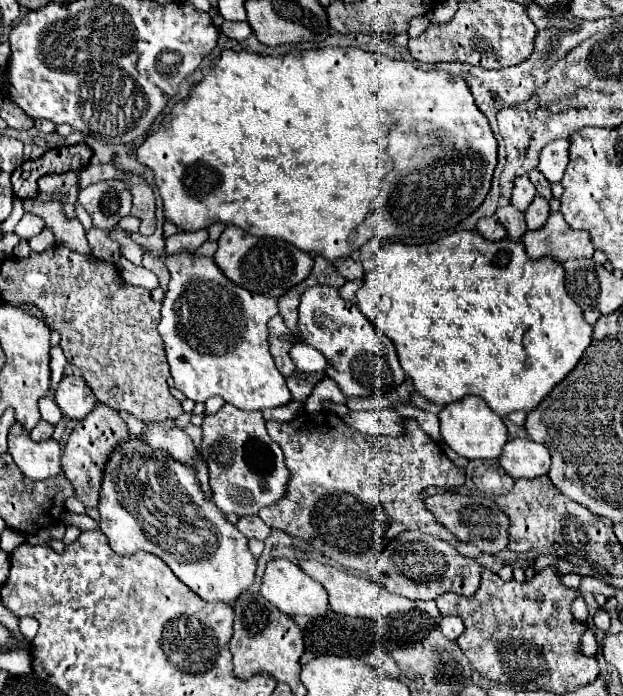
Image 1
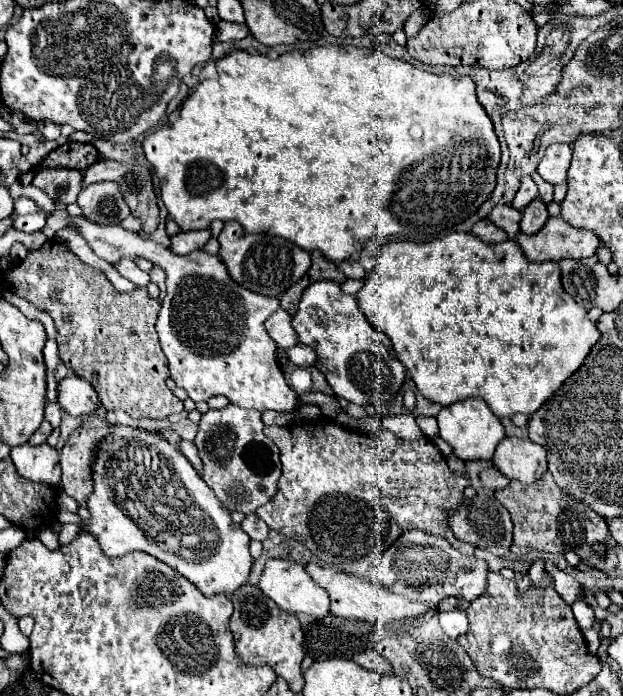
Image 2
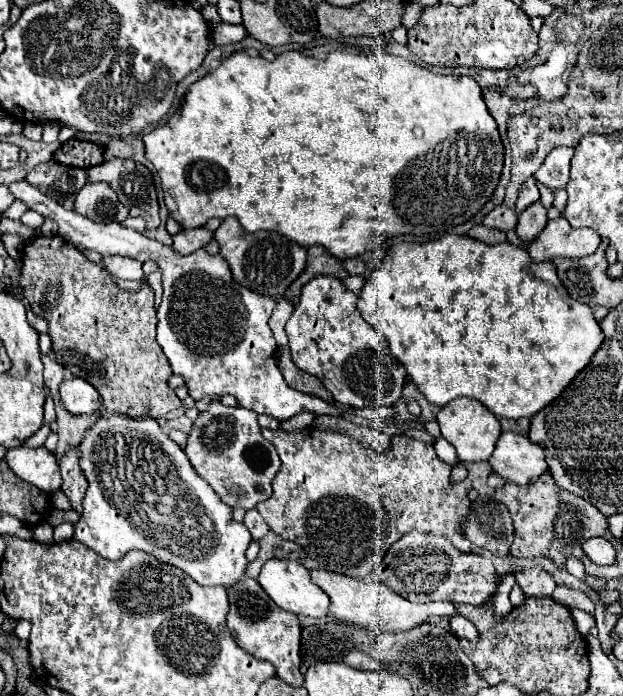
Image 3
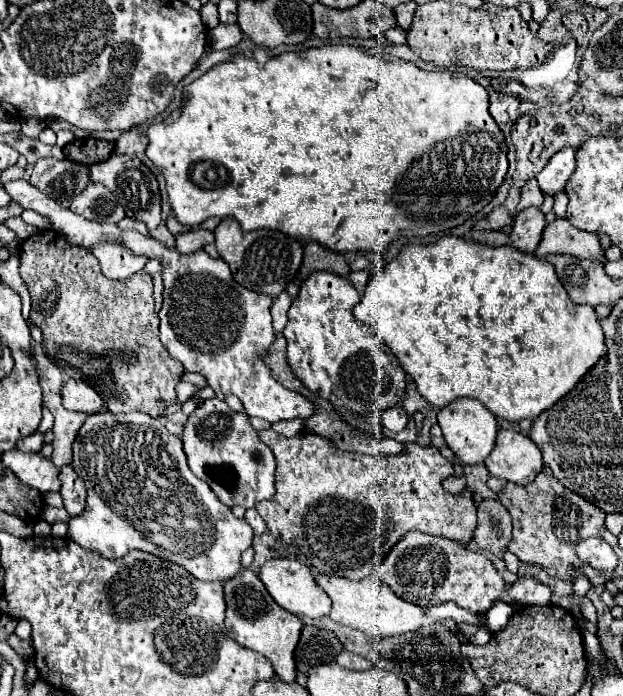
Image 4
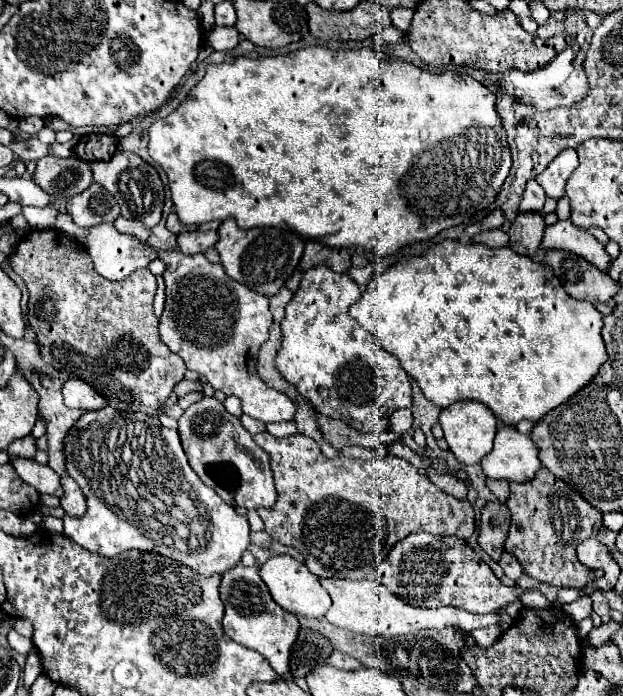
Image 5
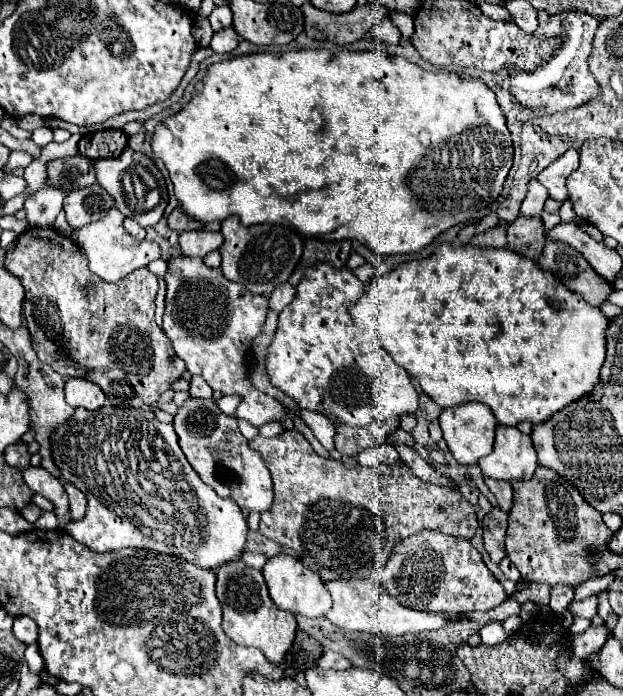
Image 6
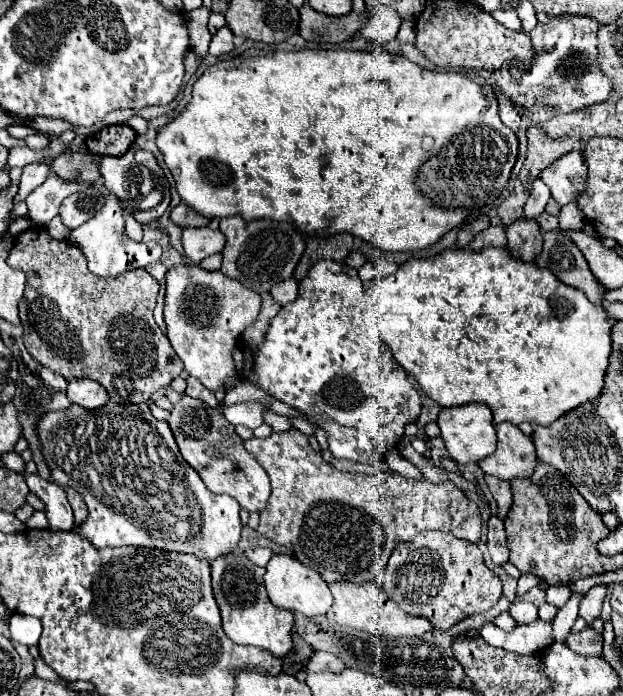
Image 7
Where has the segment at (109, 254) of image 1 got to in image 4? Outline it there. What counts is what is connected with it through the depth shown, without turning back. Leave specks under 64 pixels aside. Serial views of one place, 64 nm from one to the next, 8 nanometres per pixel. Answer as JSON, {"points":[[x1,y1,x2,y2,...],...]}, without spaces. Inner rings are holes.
{"points":[[14,180,4,184,14,202,22,208,30,208,50,218,54,230,72,246,94,248,102,244,126,246,136,256,158,258,162,262,164,278,164,304,158,312,160,318,160,342,168,354,184,366,184,372,198,372,206,378,206,384,216,394,234,394,242,400,248,416,258,416,268,422,308,418,316,414,316,404,302,394,284,388,266,364,268,348,274,342,270,306,272,298,252,292,232,278,228,264,222,258,212,258,204,250,194,254,180,254,174,248,160,244,150,236,142,236,136,230,122,230,116,224,94,224,84,216,62,208,58,202,42,194,26,180]]}

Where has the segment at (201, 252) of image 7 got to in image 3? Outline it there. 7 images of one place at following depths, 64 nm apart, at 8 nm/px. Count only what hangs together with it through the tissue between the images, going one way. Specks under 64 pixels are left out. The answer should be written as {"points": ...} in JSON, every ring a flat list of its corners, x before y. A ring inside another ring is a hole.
{"points":[[194,228,194,230,182,230,174,236,174,244,172,248,178,254,192,254,200,248,204,248,210,240,212,240,212,232,206,228]]}

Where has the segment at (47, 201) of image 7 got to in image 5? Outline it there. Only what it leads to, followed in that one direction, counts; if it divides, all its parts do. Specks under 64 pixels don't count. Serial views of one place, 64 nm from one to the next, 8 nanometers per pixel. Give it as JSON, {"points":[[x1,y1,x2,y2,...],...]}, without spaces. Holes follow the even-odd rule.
{"points":[[54,204,52,208,22,208,24,218,34,230,44,230,44,228,54,228,54,218,56,218,58,206]]}

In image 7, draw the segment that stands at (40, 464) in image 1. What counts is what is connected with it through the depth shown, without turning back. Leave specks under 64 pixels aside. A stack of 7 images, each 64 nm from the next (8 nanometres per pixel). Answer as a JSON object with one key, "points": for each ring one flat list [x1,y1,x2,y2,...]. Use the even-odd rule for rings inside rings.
{"points":[[26,474,26,484,30,492,34,492,44,504,46,504,46,516,50,520,52,530,72,530,74,526,74,516,72,508,68,504,66,492,62,486,58,486,52,480,40,478,40,474]]}

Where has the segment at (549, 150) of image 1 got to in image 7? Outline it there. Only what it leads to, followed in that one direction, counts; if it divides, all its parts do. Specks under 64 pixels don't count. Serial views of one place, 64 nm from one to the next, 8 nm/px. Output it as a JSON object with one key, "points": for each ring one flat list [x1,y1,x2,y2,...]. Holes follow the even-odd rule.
{"points":[[568,152,560,160,552,162,548,168,540,172,540,180,550,188,552,198,564,206,576,200,576,194,584,188,584,172,586,164,582,152]]}

